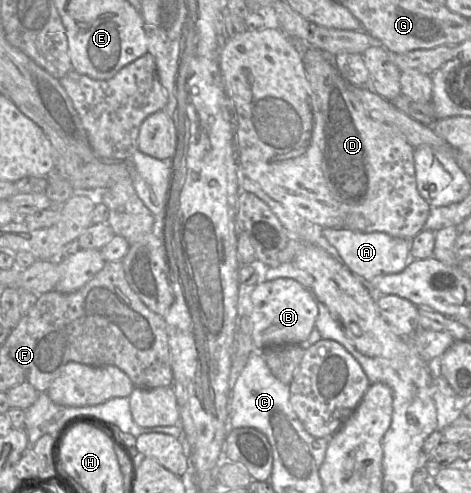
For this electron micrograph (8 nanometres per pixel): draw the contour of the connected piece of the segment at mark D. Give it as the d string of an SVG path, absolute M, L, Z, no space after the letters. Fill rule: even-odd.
M305 46L302 48L302 61L323 115L322 170L330 191L345 208L345 228L357 232L384 232L411 241L424 229L431 209L418 192L415 148L395 127L369 115L362 102L350 91L350 83L340 75L330 55L315 47Z

